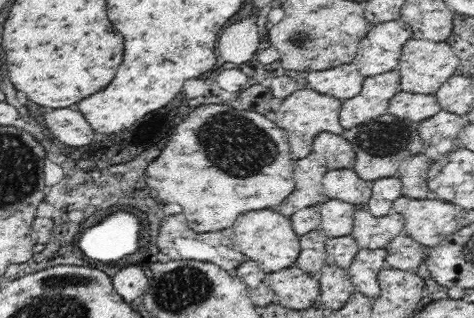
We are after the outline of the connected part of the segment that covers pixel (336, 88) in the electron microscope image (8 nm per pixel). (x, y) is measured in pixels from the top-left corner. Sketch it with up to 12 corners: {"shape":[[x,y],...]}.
{"shape":[[353,62],[309,72],[309,89],[344,101],[364,79]]}

